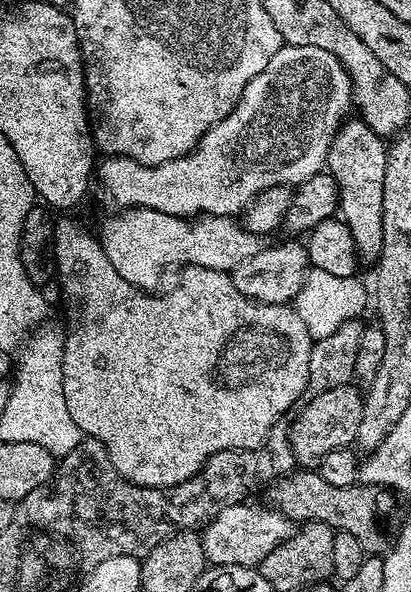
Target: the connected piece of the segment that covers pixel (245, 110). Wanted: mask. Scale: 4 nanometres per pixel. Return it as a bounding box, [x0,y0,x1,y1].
[97,44,353,218]

